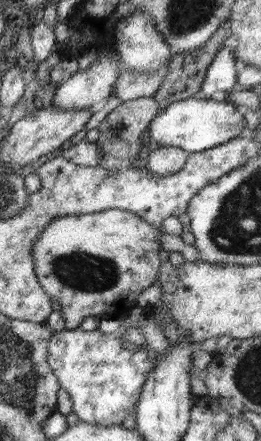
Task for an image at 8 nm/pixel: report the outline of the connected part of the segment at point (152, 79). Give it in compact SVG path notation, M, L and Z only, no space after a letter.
M168 62L155 72L121 72L112 88L112 94L122 103L139 98L154 97L166 77Z

